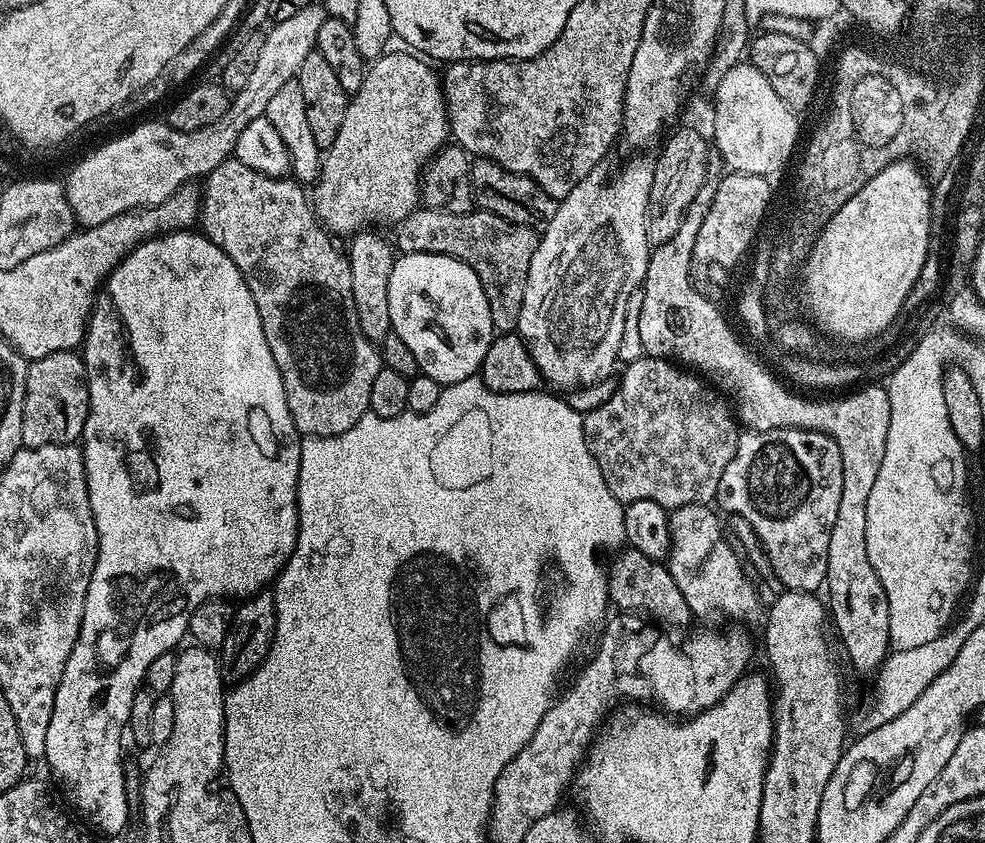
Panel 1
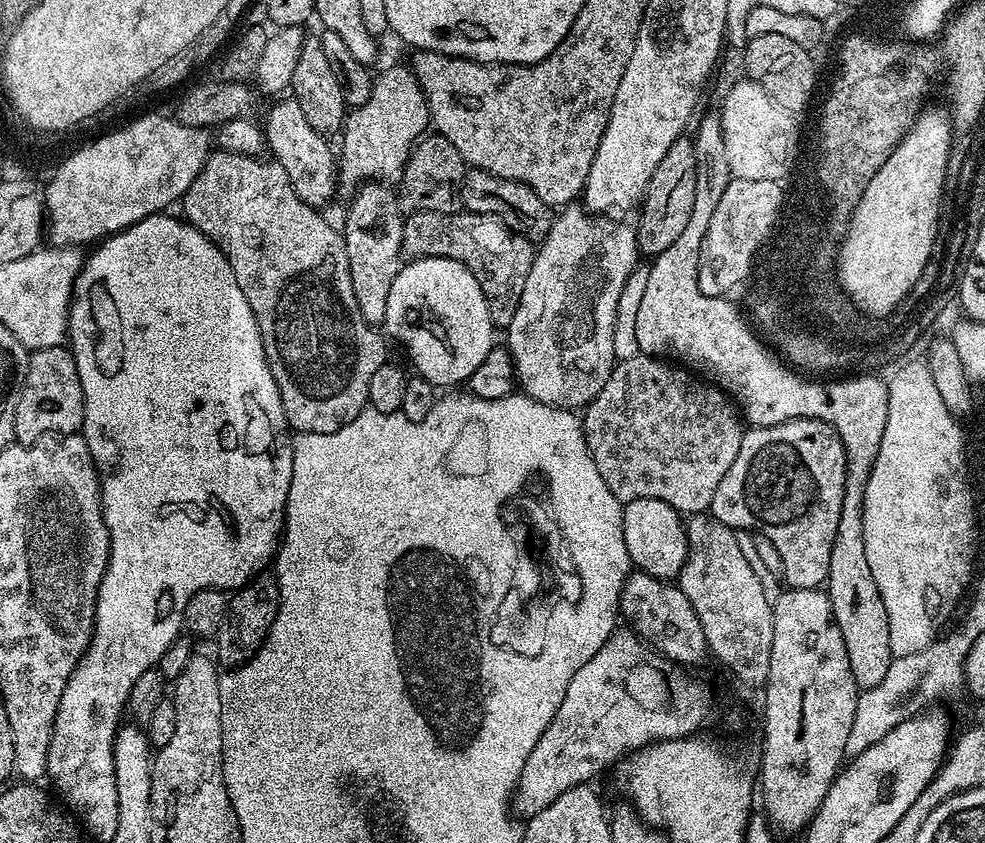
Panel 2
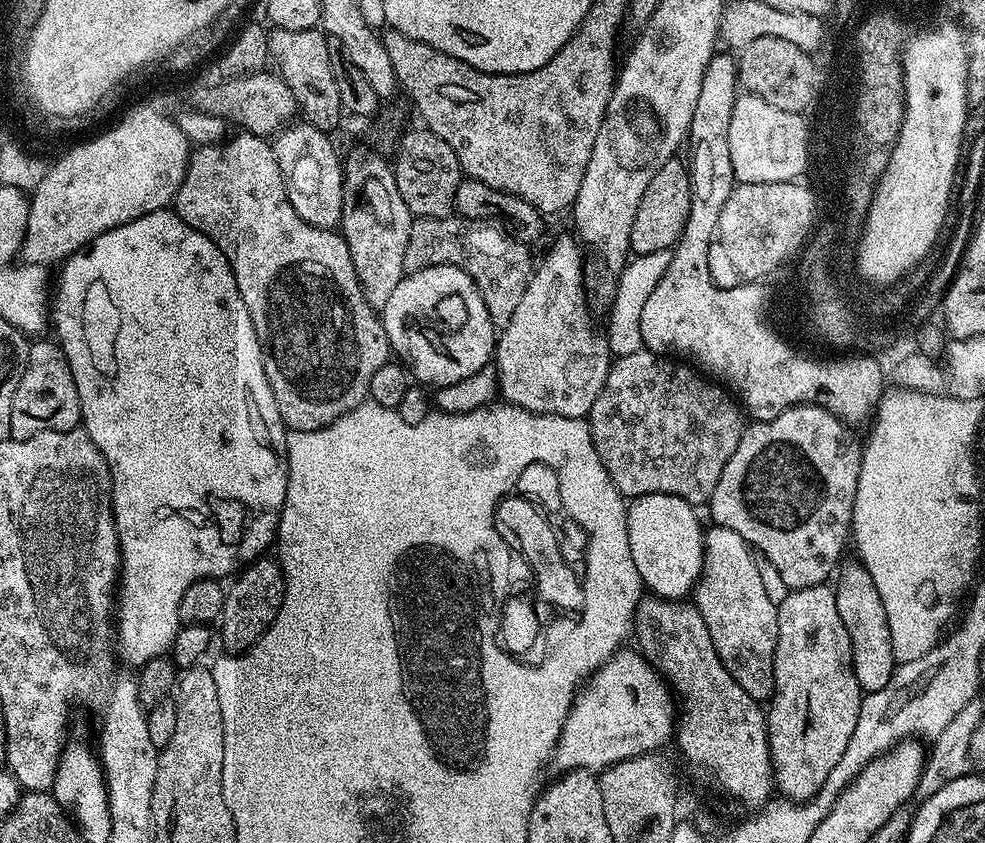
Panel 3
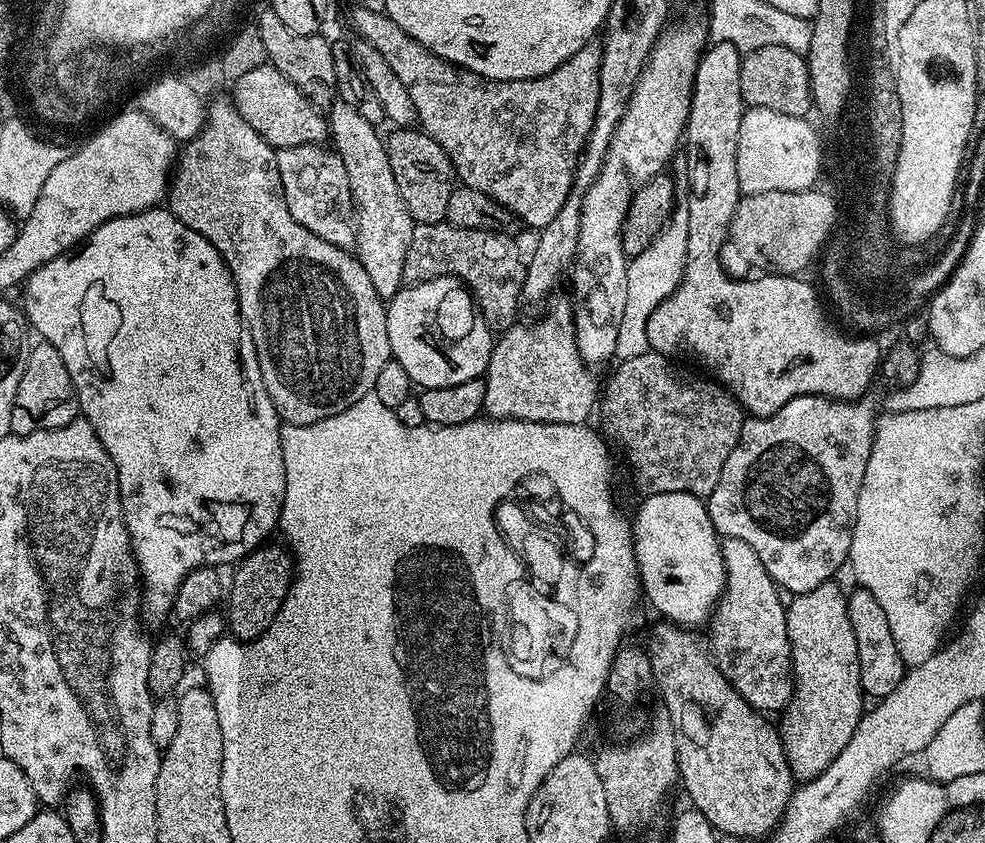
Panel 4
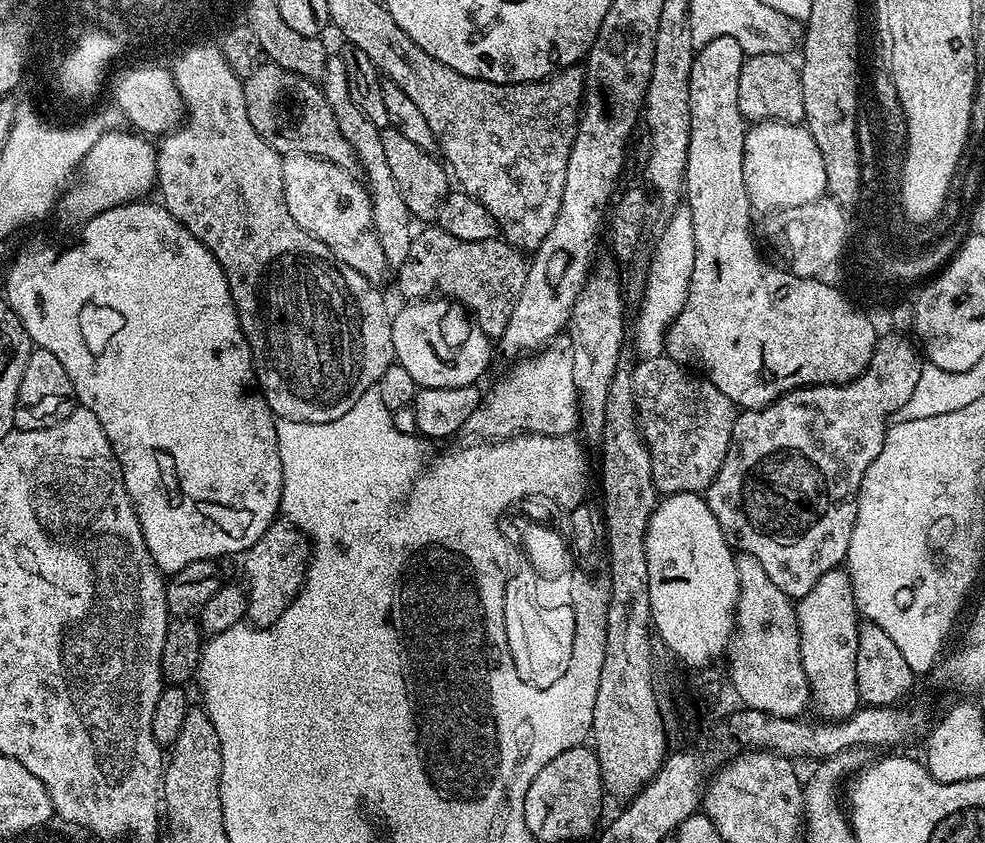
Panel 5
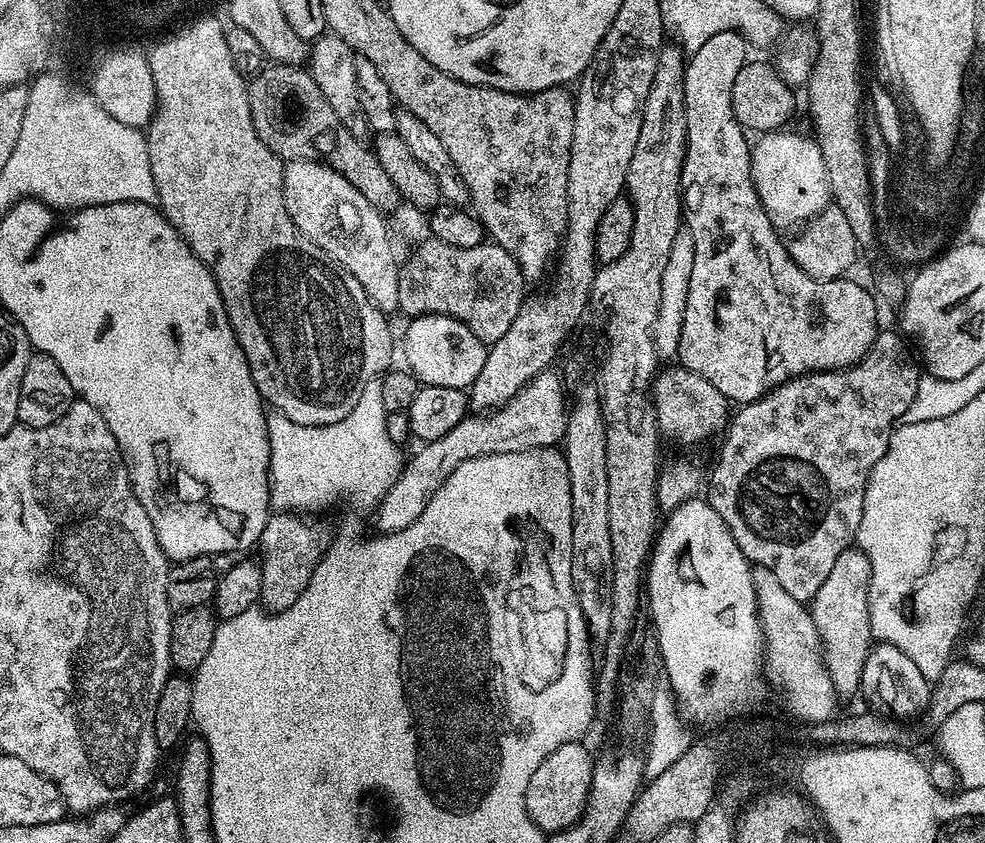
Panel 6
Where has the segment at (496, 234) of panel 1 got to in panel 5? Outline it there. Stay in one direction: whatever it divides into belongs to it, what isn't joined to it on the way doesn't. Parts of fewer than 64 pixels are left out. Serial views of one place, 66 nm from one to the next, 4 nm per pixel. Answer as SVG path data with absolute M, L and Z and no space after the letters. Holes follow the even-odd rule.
M424 226L415 233L410 242L410 254L406 254L406 262L402 262L395 273L396 284L400 292L409 301L427 300L429 298L447 298L455 302L475 320L476 325L489 336L498 338L506 330L510 314L514 314L514 306L518 302L518 294L522 294L522 286L526 286L528 265L521 249L512 247L507 240L483 240L482 242L466 242L462 238L454 238L454 234L446 234L438 226Z

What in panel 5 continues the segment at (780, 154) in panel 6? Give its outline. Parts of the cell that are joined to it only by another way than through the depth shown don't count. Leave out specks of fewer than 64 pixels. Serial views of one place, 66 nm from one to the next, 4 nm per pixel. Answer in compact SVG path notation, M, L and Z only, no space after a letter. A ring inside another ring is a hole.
M777 120L753 123L744 134L742 154L742 182L746 182L746 194L757 213L772 212L775 208L787 210L801 208L825 195L827 180L822 156L808 129L800 124L783 124Z

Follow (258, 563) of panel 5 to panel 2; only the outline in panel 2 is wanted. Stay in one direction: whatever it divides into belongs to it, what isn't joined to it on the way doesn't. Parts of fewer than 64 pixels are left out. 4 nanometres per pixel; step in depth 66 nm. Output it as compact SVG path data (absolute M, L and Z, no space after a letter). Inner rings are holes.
M260 574L248 581L243 588L237 588L228 596L228 609L222 618L222 626L215 634L214 656L225 669L239 668L257 652L268 636L270 626L278 614L280 591L275 575Z

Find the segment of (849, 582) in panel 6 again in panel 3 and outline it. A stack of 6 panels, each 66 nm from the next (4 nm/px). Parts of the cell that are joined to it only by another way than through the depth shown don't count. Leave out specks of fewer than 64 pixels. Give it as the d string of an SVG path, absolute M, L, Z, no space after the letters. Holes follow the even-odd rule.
M827 583L797 588L779 601L778 646L774 654L776 687L770 697L768 745L774 788L783 799L809 800L842 758L858 723L862 693L854 674L850 634L838 615L836 593Z

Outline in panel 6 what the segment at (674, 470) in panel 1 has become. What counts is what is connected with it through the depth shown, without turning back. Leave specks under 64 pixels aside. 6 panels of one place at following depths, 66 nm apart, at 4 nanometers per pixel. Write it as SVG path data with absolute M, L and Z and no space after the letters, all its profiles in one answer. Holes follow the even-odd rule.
M664 366L657 371L650 393L652 404L656 407L656 426L661 437L665 441L673 440L676 444L700 444L711 436L719 437L727 429L730 419L730 402L722 394L722 390L716 389L711 382L706 382L706 378L702 378L702 374L694 370L683 366L668 367L672 366Z

